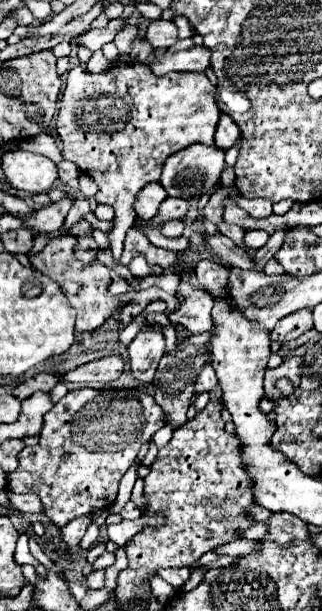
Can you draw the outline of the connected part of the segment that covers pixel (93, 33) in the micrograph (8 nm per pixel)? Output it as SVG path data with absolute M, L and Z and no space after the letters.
M113 19L113 21L109 21L107 27L103 27L103 29L93 29L93 27L91 27L87 33L83 33L83 35L77 37L77 43L83 45L83 47L87 47L89 51L99 51L105 43L111 43L111 41L113 41L113 37L121 31L121 27L123 27L125 23L127 23L127 21L123 21L123 19Z

